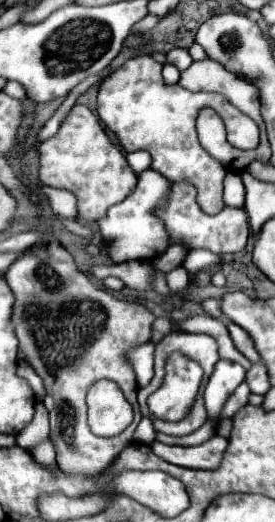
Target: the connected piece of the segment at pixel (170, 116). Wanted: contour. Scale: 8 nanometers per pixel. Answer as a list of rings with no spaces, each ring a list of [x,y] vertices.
[[[141,53],[135,55],[131,59],[127,59],[113,75],[109,75],[107,79],[101,81],[99,85],[99,97],[97,97],[97,115],[99,119],[117,135],[119,145],[131,153],[131,151],[139,151],[145,149],[151,153],[153,157],[153,169],[159,171],[161,175],[169,179],[169,181],[183,181],[187,179],[189,183],[195,183],[197,189],[197,197],[199,197],[199,205],[205,213],[219,213],[225,203],[223,203],[223,177],[227,175],[227,167],[221,165],[217,159],[213,159],[209,153],[205,153],[205,149],[201,147],[199,139],[197,139],[197,113],[201,111],[201,107],[213,107],[225,121],[225,125],[235,127],[235,129],[255,129],[257,125],[243,115],[241,111],[237,111],[233,105],[229,105],[221,95],[211,95],[211,93],[193,93],[187,91],[179,85],[165,85],[163,75],[161,75],[163,65],[159,61],[155,61],[151,55]]]

